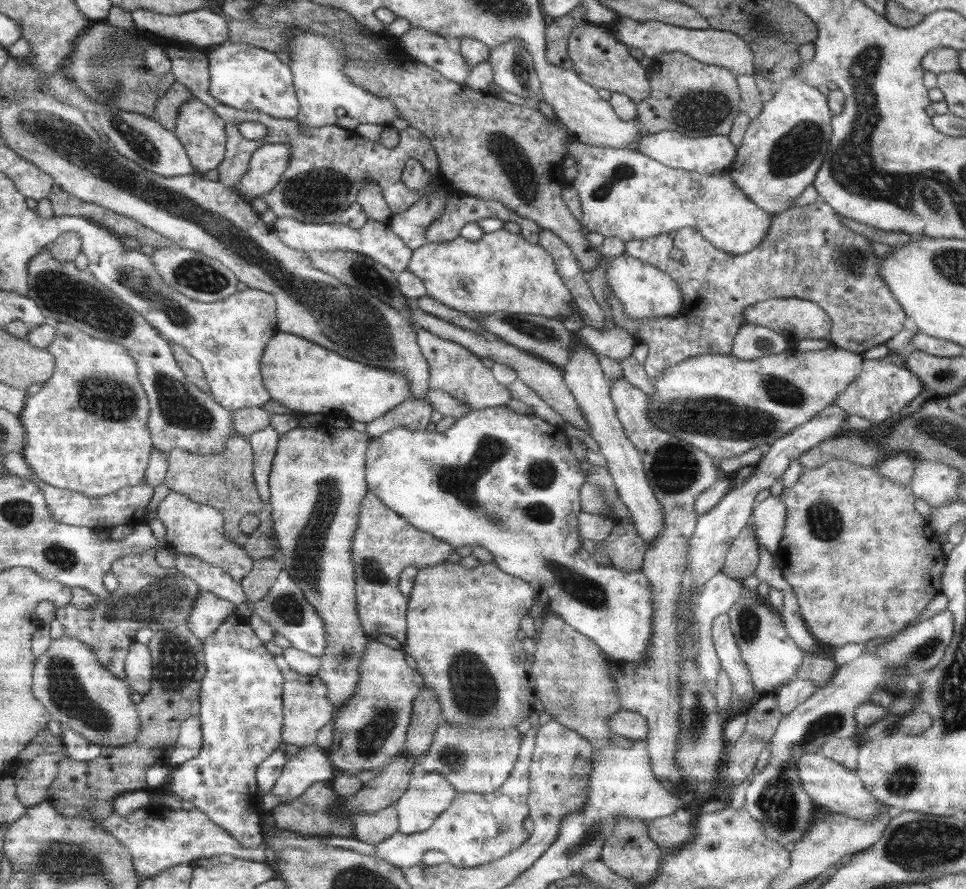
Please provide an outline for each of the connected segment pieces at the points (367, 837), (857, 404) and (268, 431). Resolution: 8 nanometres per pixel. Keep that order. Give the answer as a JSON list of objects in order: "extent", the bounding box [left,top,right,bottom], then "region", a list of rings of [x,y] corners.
[{"extent":[353,807,399,845],"region":[[[394,807],[376,813],[356,813],[353,821],[355,838],[371,845],[390,838],[399,830],[399,818]]]},{"extent":[834,358,924,424],"region":[[[889,358],[863,359],[861,373],[851,381],[846,391],[834,400],[834,405],[839,406],[848,414],[857,414],[870,422],[877,424],[889,422],[905,412],[908,404],[923,392],[924,388],[920,379],[912,374],[906,366],[898,367]]]},{"extent":[248,424,280,502],"region":[[[270,424],[264,429],[250,435],[248,438],[253,448],[253,477],[259,497],[269,502],[269,474],[273,465],[275,452],[279,443],[280,434]]]}]

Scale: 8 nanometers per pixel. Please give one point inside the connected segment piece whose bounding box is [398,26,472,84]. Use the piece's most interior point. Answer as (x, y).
(430, 48)

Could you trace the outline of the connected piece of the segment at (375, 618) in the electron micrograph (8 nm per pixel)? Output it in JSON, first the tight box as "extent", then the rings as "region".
{"extent":[351,491,456,650],"region":[[[368,491],[365,494],[358,517],[358,530],[356,530],[353,543],[351,544],[351,555],[356,579],[357,615],[359,616],[362,630],[370,640],[387,644],[394,650],[401,650],[403,648],[407,635],[407,604],[409,597],[405,597],[398,590],[399,581],[397,578],[406,567],[434,566],[435,564],[450,560],[450,556],[456,554],[452,550],[454,550],[454,546],[416,529],[397,512],[388,508],[374,493]]]}

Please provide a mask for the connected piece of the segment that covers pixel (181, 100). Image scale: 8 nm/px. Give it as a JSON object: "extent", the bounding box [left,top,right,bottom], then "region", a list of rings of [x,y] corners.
{"extent":[154,80,193,132],"region":[[[175,80],[167,93],[158,99],[154,119],[170,132],[174,132],[180,107],[193,97],[186,86]]]}

